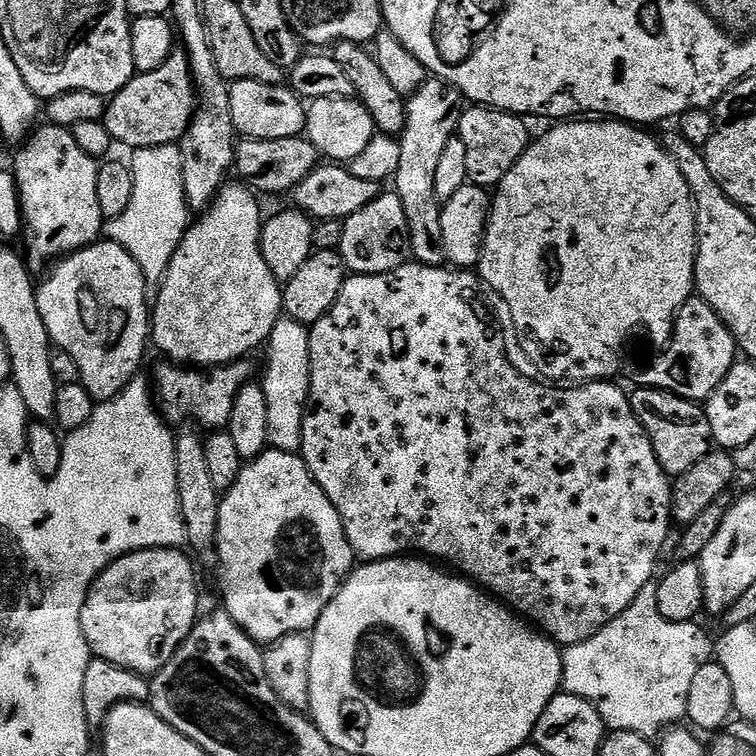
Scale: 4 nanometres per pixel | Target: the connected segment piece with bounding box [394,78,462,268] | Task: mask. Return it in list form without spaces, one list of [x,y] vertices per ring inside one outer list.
[[[430,78],[414,95],[407,97],[404,110],[404,130],[399,137],[402,158],[394,177],[394,195],[402,202],[415,263],[429,264],[431,268],[439,268],[445,263],[441,205],[434,190],[434,170],[438,170],[438,161],[442,158],[442,150],[446,150],[446,142],[457,135],[461,111],[459,90],[439,78]]]

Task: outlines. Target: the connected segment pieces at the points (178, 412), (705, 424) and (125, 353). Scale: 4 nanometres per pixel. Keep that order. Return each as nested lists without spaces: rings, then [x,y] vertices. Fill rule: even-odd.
[[[245,358],[236,360],[233,364],[222,364],[218,368],[207,370],[181,366],[175,362],[160,362],[164,364],[158,365],[152,376],[150,375],[155,399],[162,408],[164,403],[163,411],[169,417],[172,415],[176,420],[188,420],[184,422],[195,422],[197,425],[205,424],[208,430],[223,429],[230,418],[230,410],[234,410],[236,395],[253,379],[252,362],[251,359]]]
[[[640,386],[636,393],[633,391],[630,399],[638,422],[642,422],[654,446],[654,454],[669,477],[681,476],[683,472],[690,470],[690,466],[694,466],[694,462],[701,460],[707,452],[713,451],[714,441],[708,413],[697,401],[647,386]]]
[[[111,242],[90,244],[81,252],[63,257],[52,270],[48,281],[36,289],[38,310],[42,310],[48,339],[78,362],[79,383],[93,400],[103,402],[114,398],[131,380],[137,379],[144,347],[150,344],[150,297],[142,270],[125,248]]]

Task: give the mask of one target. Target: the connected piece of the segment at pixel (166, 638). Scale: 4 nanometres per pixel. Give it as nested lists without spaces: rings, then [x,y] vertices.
[[[143,548],[141,552],[131,552],[129,556],[123,556],[121,560],[114,561],[92,583],[92,587],[89,588],[88,596],[82,606],[80,625],[84,631],[84,637],[88,639],[88,647],[92,649],[99,659],[114,662],[126,670],[140,673],[141,676],[151,677],[153,674],[160,672],[162,666],[166,666],[166,662],[170,662],[170,658],[174,658],[174,654],[180,649],[180,643],[192,632],[192,627],[196,624],[198,619],[196,607],[200,604],[200,596],[196,593],[196,572],[192,569],[193,561],[187,555],[184,557],[182,553],[183,551],[180,548]]]

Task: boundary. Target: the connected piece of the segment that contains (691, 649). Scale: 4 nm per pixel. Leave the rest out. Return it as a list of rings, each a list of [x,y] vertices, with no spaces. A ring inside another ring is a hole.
[[[650,579],[646,582],[646,586],[642,586],[642,590],[638,594],[638,598],[634,598],[634,602],[627,608],[626,610],[622,610],[622,614],[618,614],[618,618],[614,618],[613,620],[606,625],[602,630],[598,630],[598,634],[594,634],[589,640],[584,640],[581,644],[569,644],[567,647],[563,649],[562,655],[564,657],[564,682],[562,685],[563,691],[569,692],[572,696],[581,696],[586,702],[590,702],[590,706],[594,706],[594,710],[598,710],[598,714],[601,718],[604,719],[604,727],[605,729],[614,731],[614,732],[633,732],[634,734],[638,734],[639,736],[646,736],[649,738],[656,738],[661,735],[665,730],[679,725],[681,721],[685,719],[688,715],[688,703],[690,702],[690,686],[694,683],[694,674],[698,674],[698,670],[704,664],[709,663],[713,659],[714,656],[714,640],[713,637],[708,637],[706,633],[703,632],[702,629],[699,628],[699,623],[696,622],[670,622],[666,618],[662,618],[662,614],[658,614],[658,598],[656,597],[656,585],[657,581],[655,579]]]

